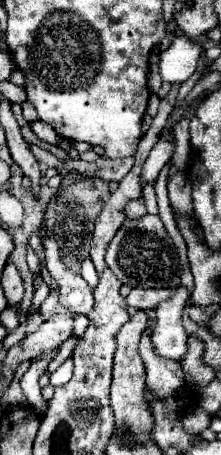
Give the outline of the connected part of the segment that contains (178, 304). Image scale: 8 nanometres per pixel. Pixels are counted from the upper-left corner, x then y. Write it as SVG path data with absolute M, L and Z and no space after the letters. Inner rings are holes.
M180 286L170 300L154 308L156 326L152 330L150 340L156 356L160 358L184 362L188 354L188 334L182 328L182 308L186 300L188 300L188 290Z

